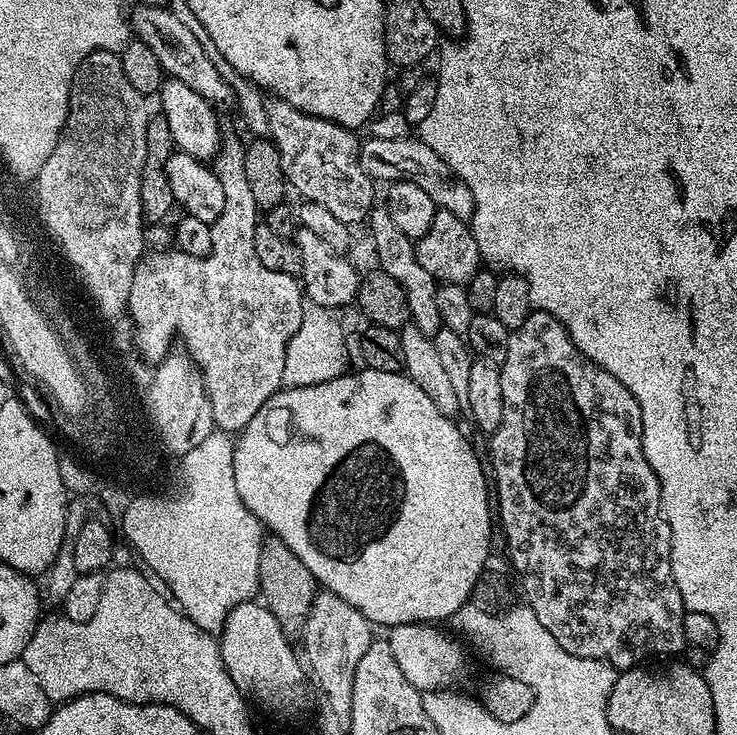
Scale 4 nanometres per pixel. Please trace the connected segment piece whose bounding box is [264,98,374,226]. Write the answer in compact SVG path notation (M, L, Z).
M265 99L264 109L268 119L268 136L274 141L280 155L285 181L291 187L293 184L304 195L305 201L326 206L326 210L330 210L330 214L334 214L334 218L338 218L338 222L355 226L359 220L360 223L367 221L368 213L374 207L374 201L372 201L374 181L368 177L366 170L362 170L358 155L358 140L352 137L355 136L353 129L338 126L326 118L306 114L302 110L290 106L285 100Z

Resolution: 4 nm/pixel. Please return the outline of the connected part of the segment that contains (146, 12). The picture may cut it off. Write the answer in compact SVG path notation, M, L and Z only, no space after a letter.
M137 3L137 8L131 9L130 23L131 35L135 39L146 42L146 46L150 46L150 50L154 50L158 62L162 62L165 73L171 79L186 82L186 86L190 86L190 90L202 94L202 98L206 98L213 106L220 106L227 100L229 102L233 99L231 87L226 84L222 75L218 74L217 67L206 58L201 43L194 38L193 32L174 16L168 6Z

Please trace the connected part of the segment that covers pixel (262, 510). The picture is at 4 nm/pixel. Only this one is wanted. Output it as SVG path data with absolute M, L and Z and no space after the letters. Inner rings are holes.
M361 367L359 371L353 372L353 370L348 370L332 381L318 382L314 385L281 387L280 391L275 392L264 403L262 410L258 410L258 414L254 414L254 418L250 418L250 422L244 427L243 432L239 433L237 440L240 441L235 441L234 444L234 486L238 486L238 498L242 498L242 502L246 502L248 509L260 519L261 525L271 535L282 538L282 542L286 542L286 546L290 546L290 550L294 550L294 554L298 554L298 559L306 565L306 570L310 570L310 574L316 579L317 585L323 591L338 594L338 598L342 598L342 602L350 602L350 606L354 606L354 610L362 613L373 625L431 624L433 622L441 622L440 620L447 621L463 604L469 603L472 591L474 590L474 582L478 582L480 575L486 571L487 564L484 563L487 562L488 551L492 548L494 504L490 499L490 480L486 475L485 465L484 468L480 465L480 460L476 457L476 452L472 449L471 442L460 433L460 428L456 425L457 421L448 417L446 414L442 414L442 410L438 410L438 406L434 406L434 402L430 402L428 395L422 390L418 390L418 386L414 386L412 379L404 372L383 372L382 370L365 367Z

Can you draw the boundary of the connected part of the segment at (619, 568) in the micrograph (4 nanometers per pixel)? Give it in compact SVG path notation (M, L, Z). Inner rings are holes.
M533 310L526 318L526 322L522 322L522 326L515 328L511 335L509 335L506 358L503 364L500 365L500 377L502 378L502 426L498 426L498 430L491 433L490 436L490 440L492 440L492 445L488 448L488 456L492 459L490 476L494 481L494 504L498 509L498 528L499 531L500 528L504 531L504 540L508 543L508 556L512 559L512 564L516 567L516 572L520 575L521 582L524 583L524 592L528 595L528 600L526 600L527 607L532 608L534 614L538 614L538 622L542 622L542 626L546 626L546 630L550 630L550 634L554 634L554 638L558 642L558 646L562 646L562 650L570 650L570 654L578 654L578 658L605 660L606 663L612 665L617 670L643 665L647 661L644 660L647 656L672 658L675 657L672 656L675 652L676 655L683 653L686 647L684 643L684 631L682 630L685 609L684 603L682 602L682 594L672 577L672 563L670 562L672 531L668 525L668 519L664 516L664 506L660 502L660 479L654 474L654 470L650 466L650 462L646 458L644 447L642 446L642 410L638 406L634 394L630 394L630 390L626 390L626 386L622 386L622 382L618 382L618 378L614 378L614 374L602 370L593 360L586 358L582 354L582 350L578 350L578 346L574 346L570 334L564 329L562 322L558 322L558 318L554 318L550 314L539 310Z

